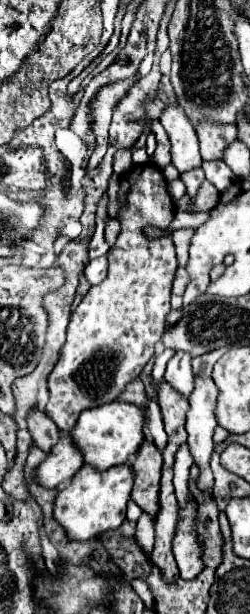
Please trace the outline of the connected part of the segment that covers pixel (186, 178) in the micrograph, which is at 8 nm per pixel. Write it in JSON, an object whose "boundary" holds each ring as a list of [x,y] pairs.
{"boundary":[[[198,169],[198,171],[190,171],[190,173],[182,175],[182,181],[184,181],[184,183],[186,183],[186,187],[188,187],[188,197],[194,201],[196,193],[198,193],[198,187],[200,187],[200,185],[202,185],[202,181],[204,181],[202,169]]]}

